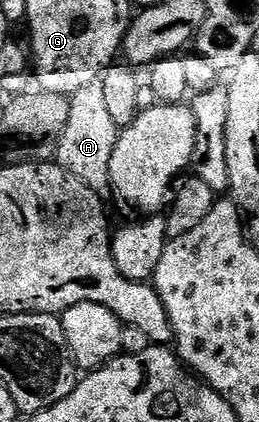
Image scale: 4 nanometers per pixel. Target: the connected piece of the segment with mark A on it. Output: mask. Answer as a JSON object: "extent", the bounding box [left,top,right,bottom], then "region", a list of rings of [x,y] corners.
{"extent":[56,78,119,199],"region":[[[100,78],[81,87],[79,91],[72,94],[70,100],[70,115],[57,147],[56,162],[69,173],[83,179],[92,190],[101,194],[102,198],[107,199],[113,193],[110,183],[110,161],[111,155],[114,154],[119,130],[107,111],[103,83]]]}

